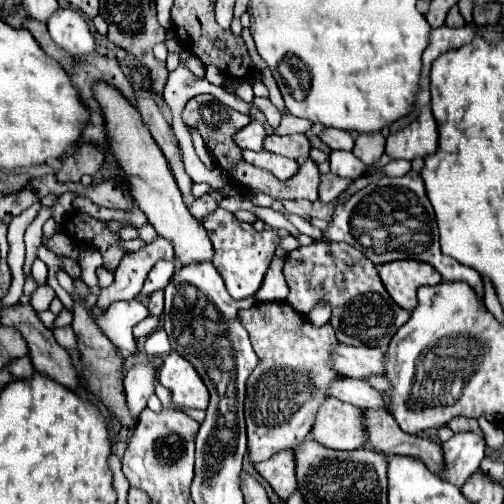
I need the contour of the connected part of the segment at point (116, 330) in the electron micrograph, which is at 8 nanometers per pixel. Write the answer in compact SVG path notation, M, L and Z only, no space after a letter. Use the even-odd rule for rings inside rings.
M94 294L83 299L85 307L90 316L94 318L94 322L100 326L100 330L114 342L116 348L122 348L122 350L136 354L138 350L136 350L132 328L150 316L148 306L140 298L118 300L118 302L110 304L110 308L102 316L94 316L92 308L96 302L97 296Z

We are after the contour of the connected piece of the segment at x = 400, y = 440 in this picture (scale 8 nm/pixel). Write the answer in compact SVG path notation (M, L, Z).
M364 410L364 420L366 420L368 442L372 444L374 450L386 456L402 454L402 456L420 458L432 472L436 472L442 466L444 456L440 444L422 436L412 436L402 432L390 412Z

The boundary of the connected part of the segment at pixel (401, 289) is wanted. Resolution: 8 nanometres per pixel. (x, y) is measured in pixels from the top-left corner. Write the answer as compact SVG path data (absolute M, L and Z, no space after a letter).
M420 260L386 262L378 268L378 272L392 300L408 312L412 312L418 304L416 290L420 286L424 284L432 286L432 284L442 282L440 272L436 272L434 266L420 262Z

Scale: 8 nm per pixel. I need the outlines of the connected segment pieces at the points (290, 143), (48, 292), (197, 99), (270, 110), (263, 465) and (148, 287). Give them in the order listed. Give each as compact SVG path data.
M270 134L264 142L264 148L274 152L274 154L304 162L308 158L308 152L310 152L310 142L308 142L306 134L292 134L292 136Z
M49 285L41 286L31 294L30 304L37 312L48 310L55 296L54 290Z
M200 94L200 96L194 96L192 100L188 100L184 112L182 112L184 120L190 124L190 126L196 126L208 146L208 150L212 152L218 168L230 176L230 168L234 168L234 164L238 164L238 160L242 160L242 148L234 142L234 134L238 130L242 130L252 118L250 116L244 116L228 106L224 106L220 100L216 100L212 94Z
M254 98L254 104L262 110L262 114L266 116L266 122L268 122L268 126L272 126L272 128L278 128L278 124L280 124L280 120L282 120L282 114L280 114L280 110L268 100L268 98Z
M282 450L282 452L274 454L270 460L258 462L254 468L284 502L288 500L288 496L298 486L296 476L294 476L294 454L292 454L292 450Z
M158 262L154 264L154 268L150 270L146 282L144 282L144 288L142 288L142 296L148 296L152 294L154 290L160 290L168 284L170 276L174 274L174 262Z

